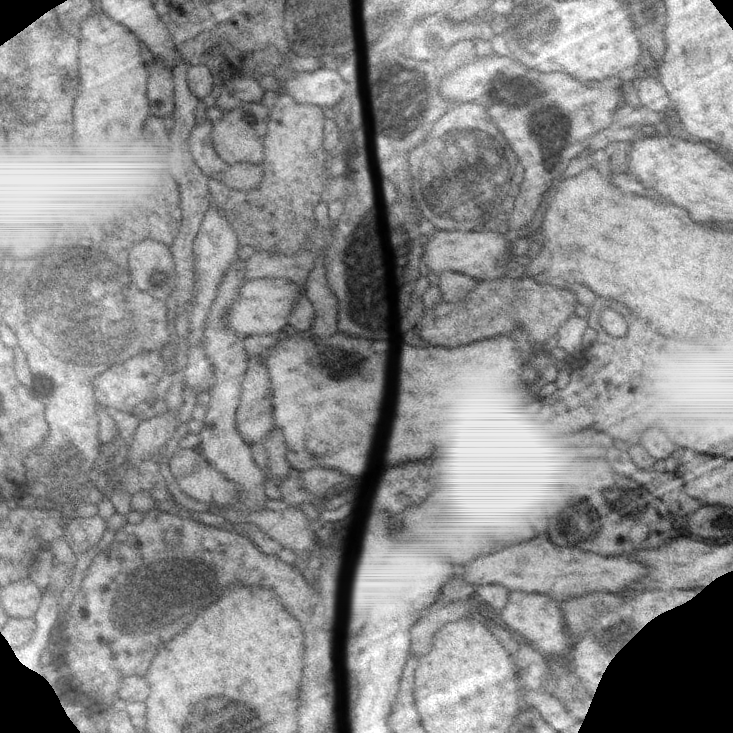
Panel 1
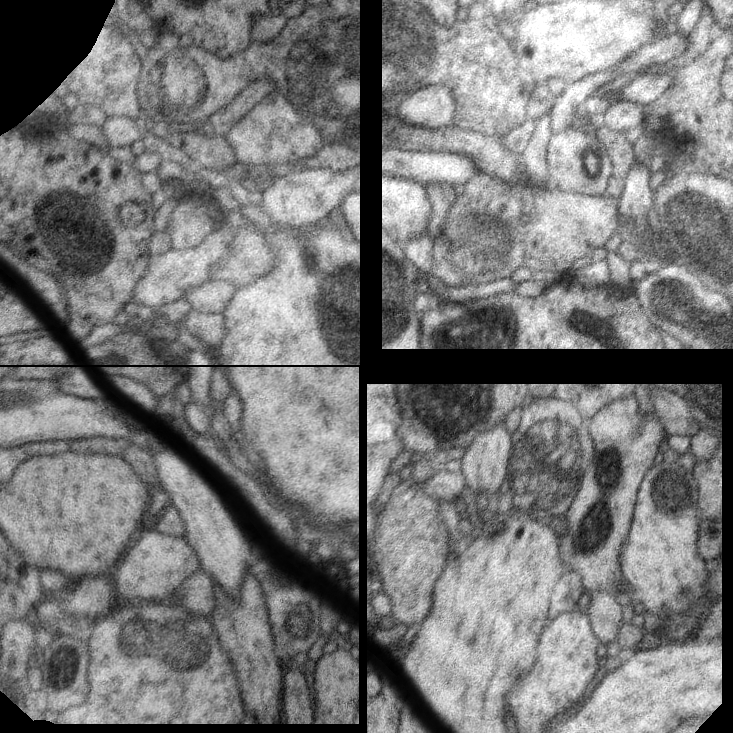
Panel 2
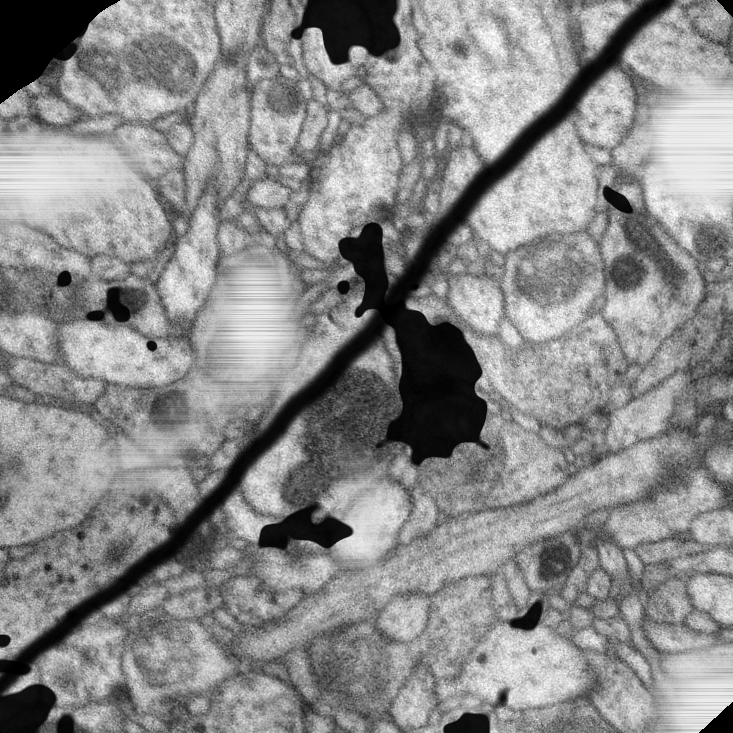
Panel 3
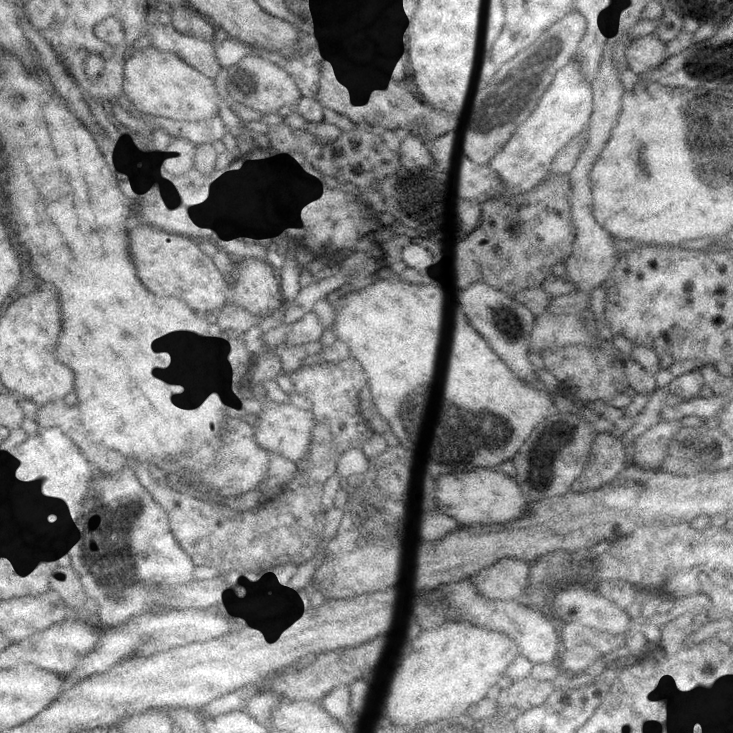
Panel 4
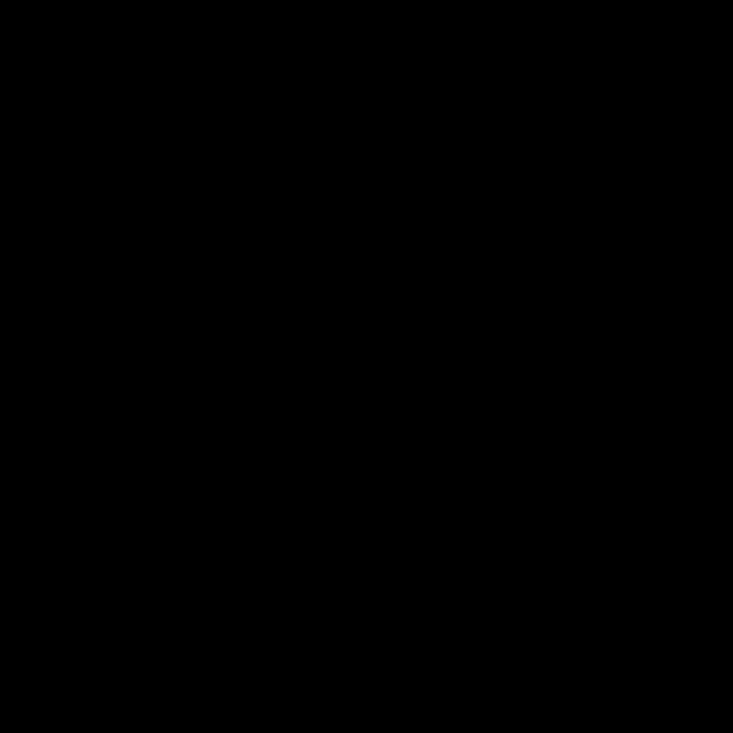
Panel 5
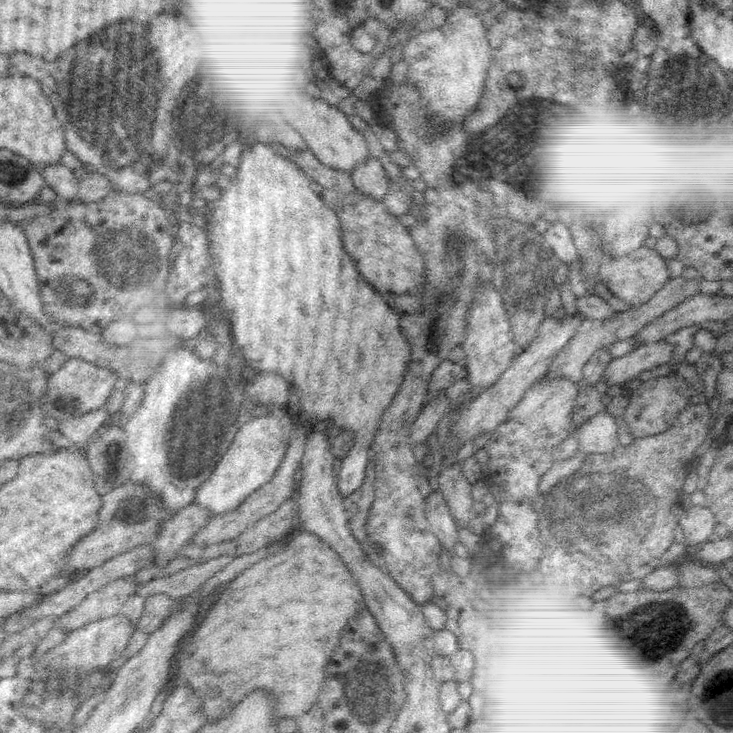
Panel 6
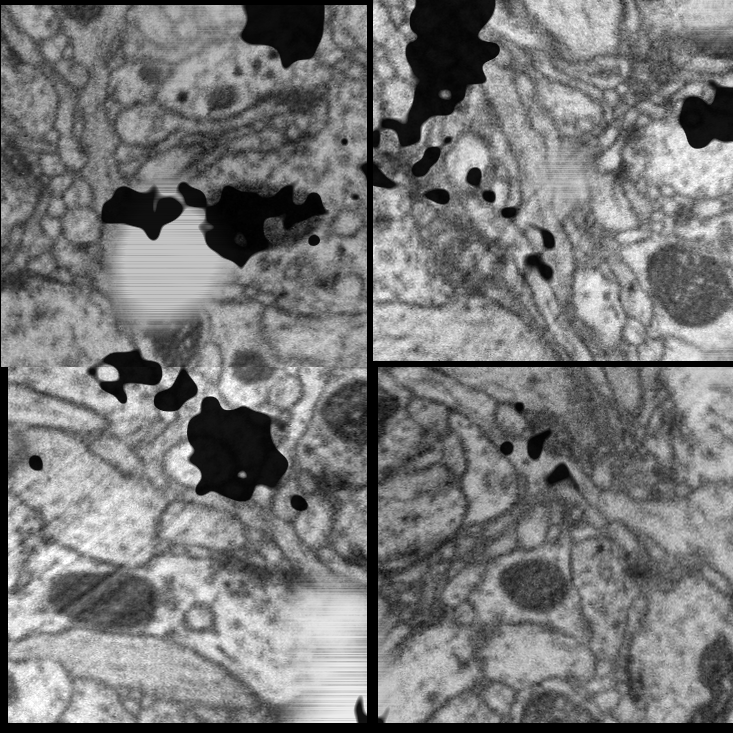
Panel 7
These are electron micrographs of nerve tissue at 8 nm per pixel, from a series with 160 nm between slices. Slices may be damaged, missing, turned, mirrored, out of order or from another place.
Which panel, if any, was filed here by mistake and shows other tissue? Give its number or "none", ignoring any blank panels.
7

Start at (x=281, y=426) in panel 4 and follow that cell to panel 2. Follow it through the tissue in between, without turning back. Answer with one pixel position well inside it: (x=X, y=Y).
(x=487, y=460)

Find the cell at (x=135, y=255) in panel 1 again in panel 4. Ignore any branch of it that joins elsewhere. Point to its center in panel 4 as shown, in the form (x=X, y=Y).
(x=504, y=580)

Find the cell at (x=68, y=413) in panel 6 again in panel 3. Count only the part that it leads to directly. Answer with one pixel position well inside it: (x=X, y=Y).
(x=149, y=149)

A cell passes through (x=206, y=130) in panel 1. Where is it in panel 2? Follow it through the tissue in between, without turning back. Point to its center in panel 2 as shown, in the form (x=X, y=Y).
(x=561, y=116)

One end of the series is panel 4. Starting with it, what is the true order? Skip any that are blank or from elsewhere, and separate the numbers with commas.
4, 3, 2, 1, 6

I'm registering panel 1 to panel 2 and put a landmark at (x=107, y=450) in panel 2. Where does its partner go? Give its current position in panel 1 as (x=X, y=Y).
(x=420, y=636)

